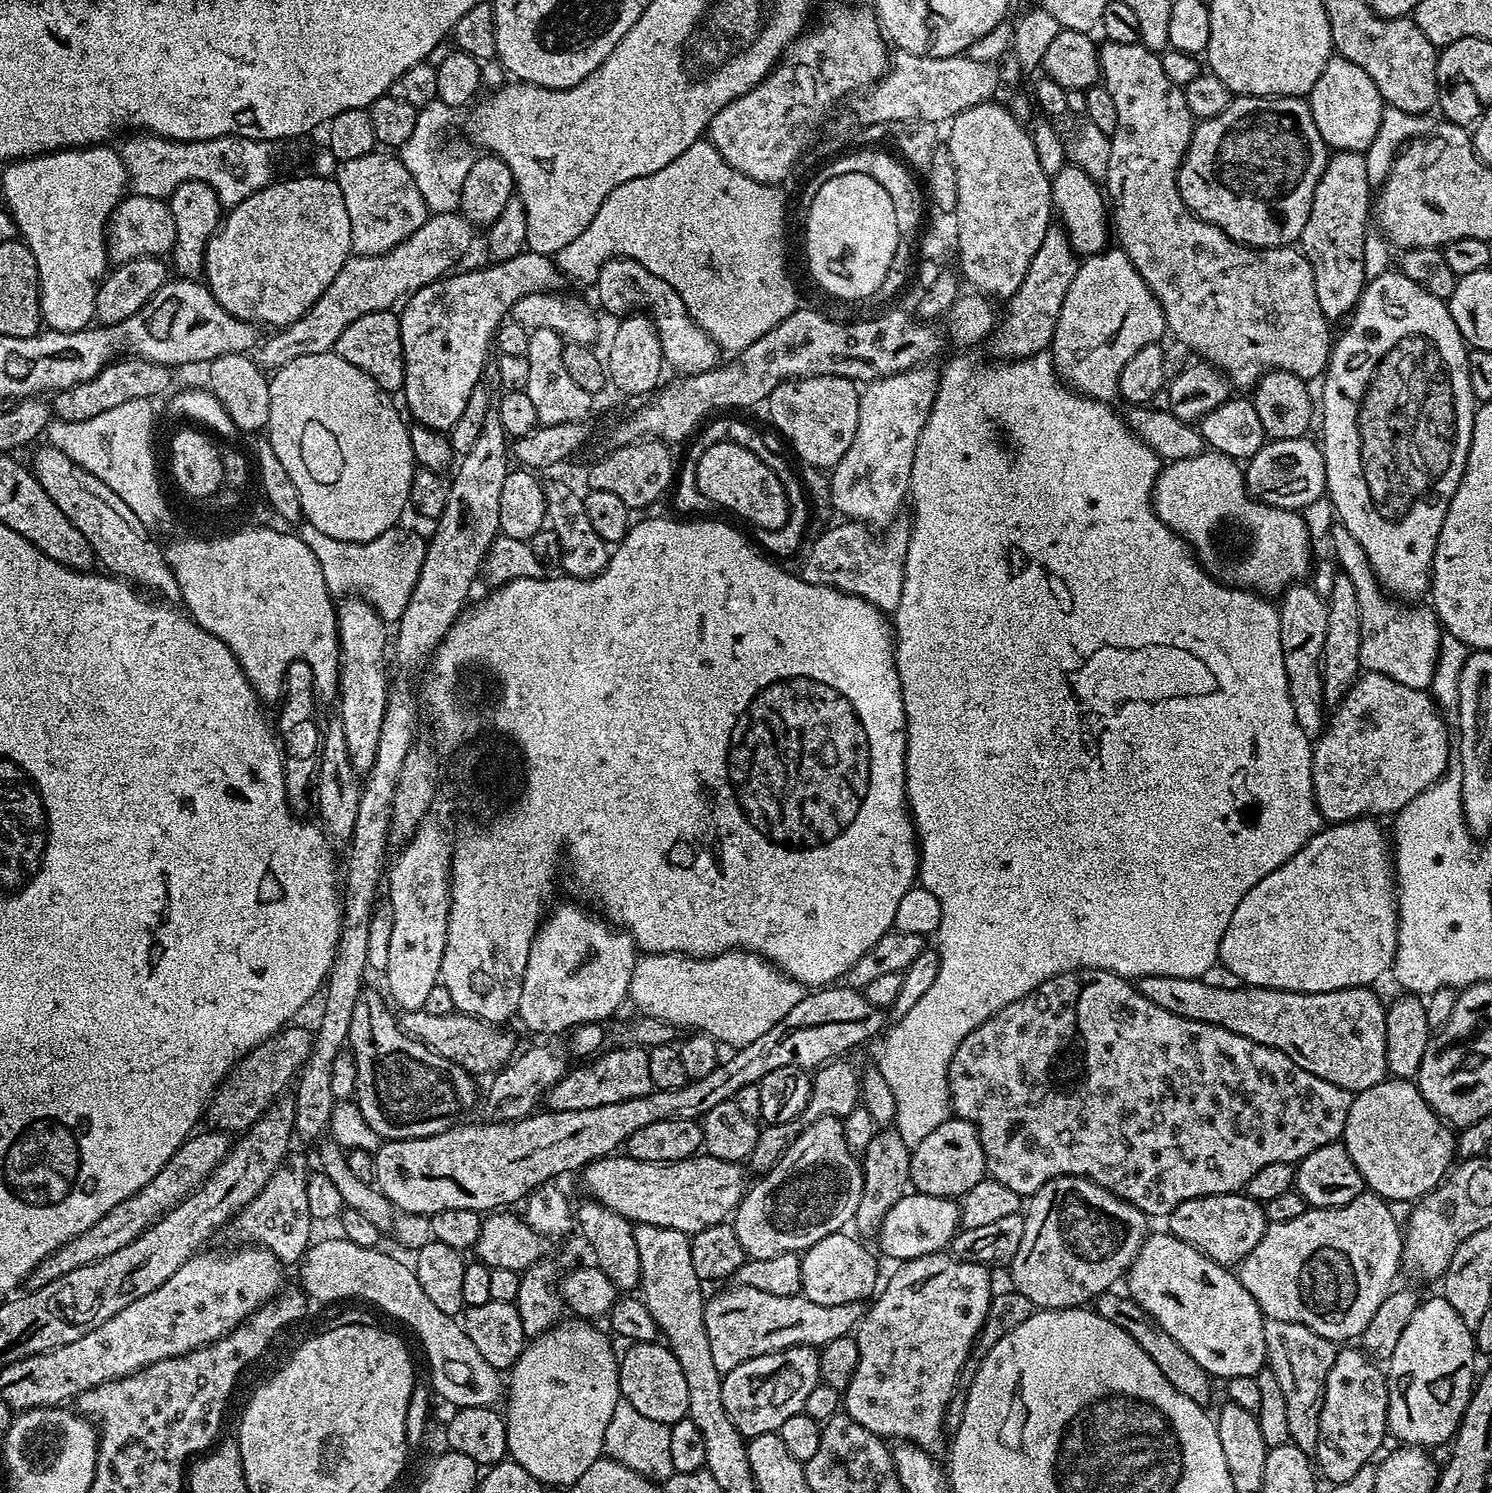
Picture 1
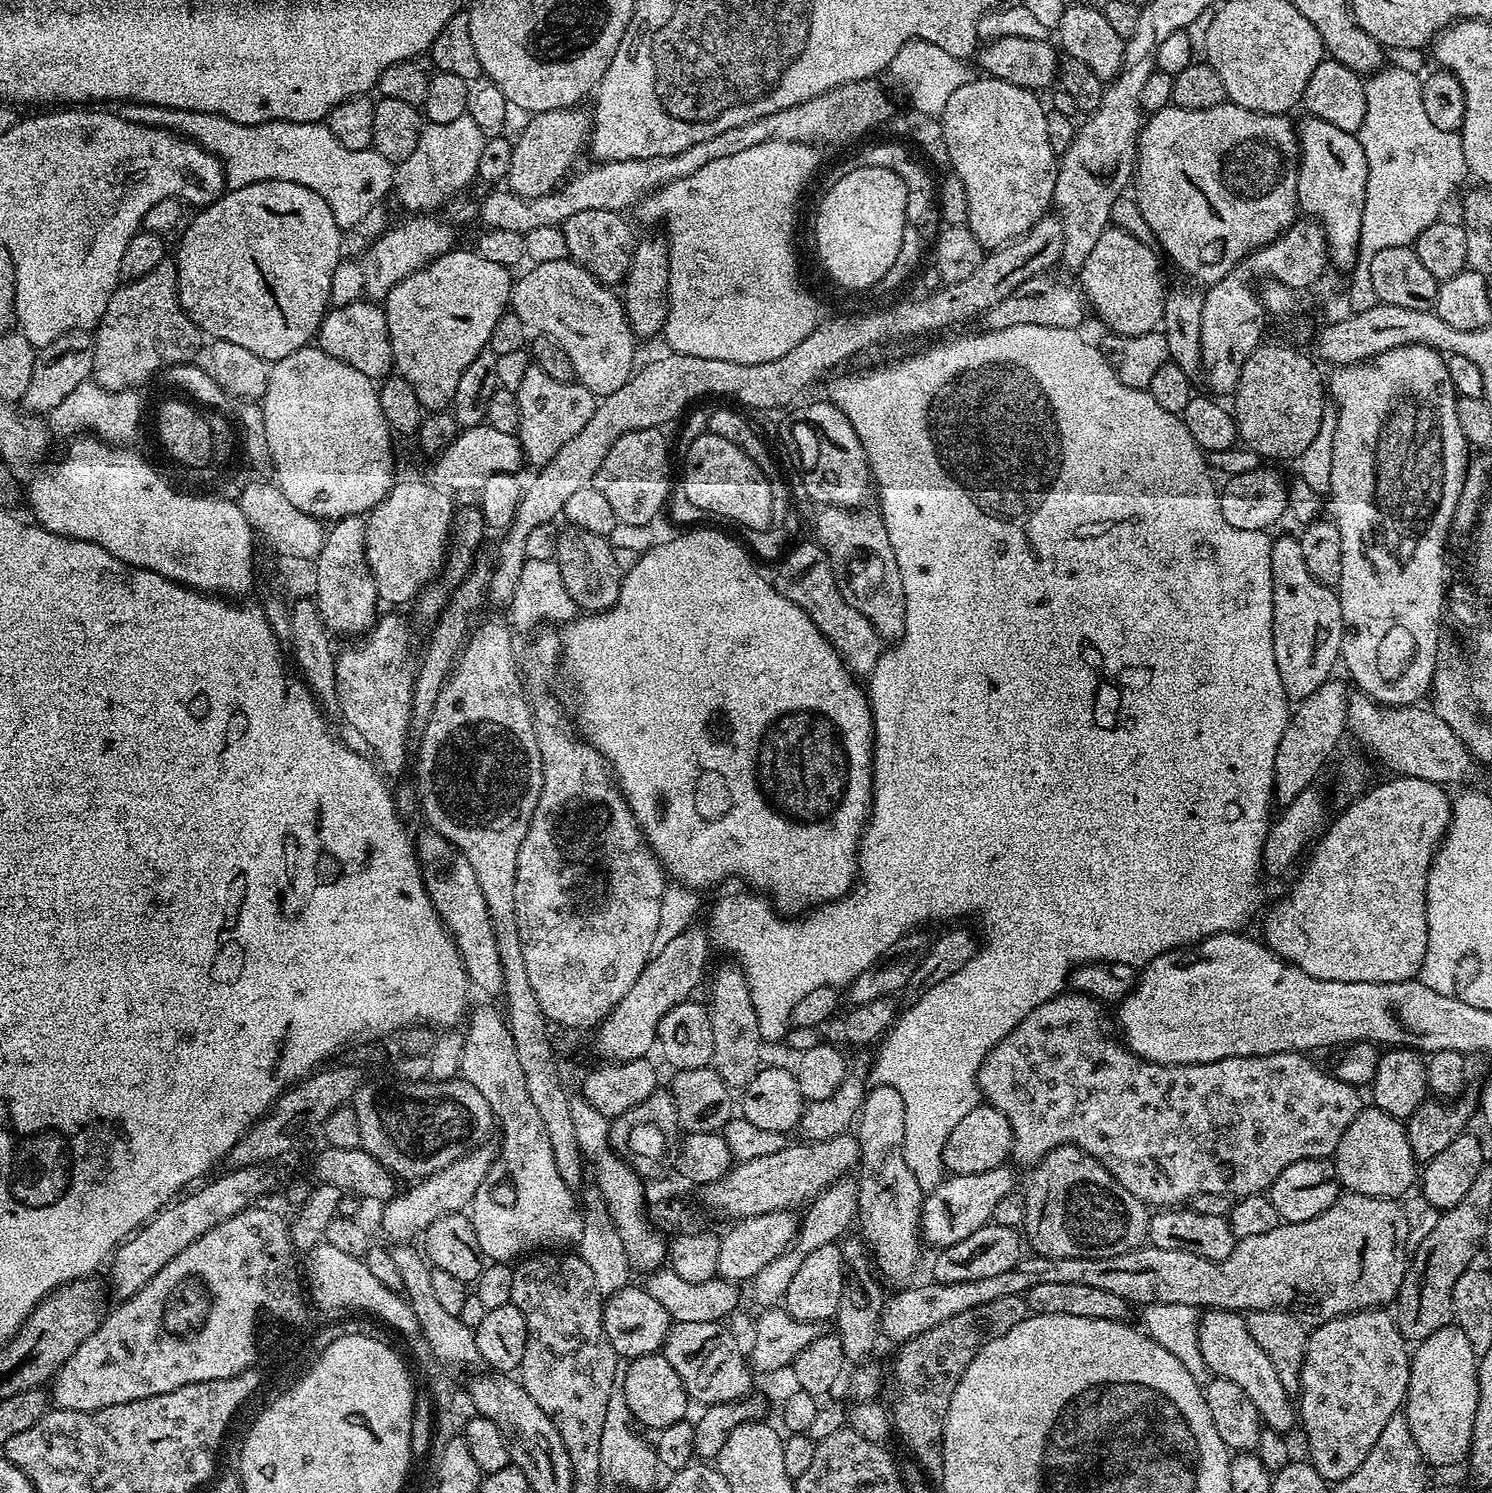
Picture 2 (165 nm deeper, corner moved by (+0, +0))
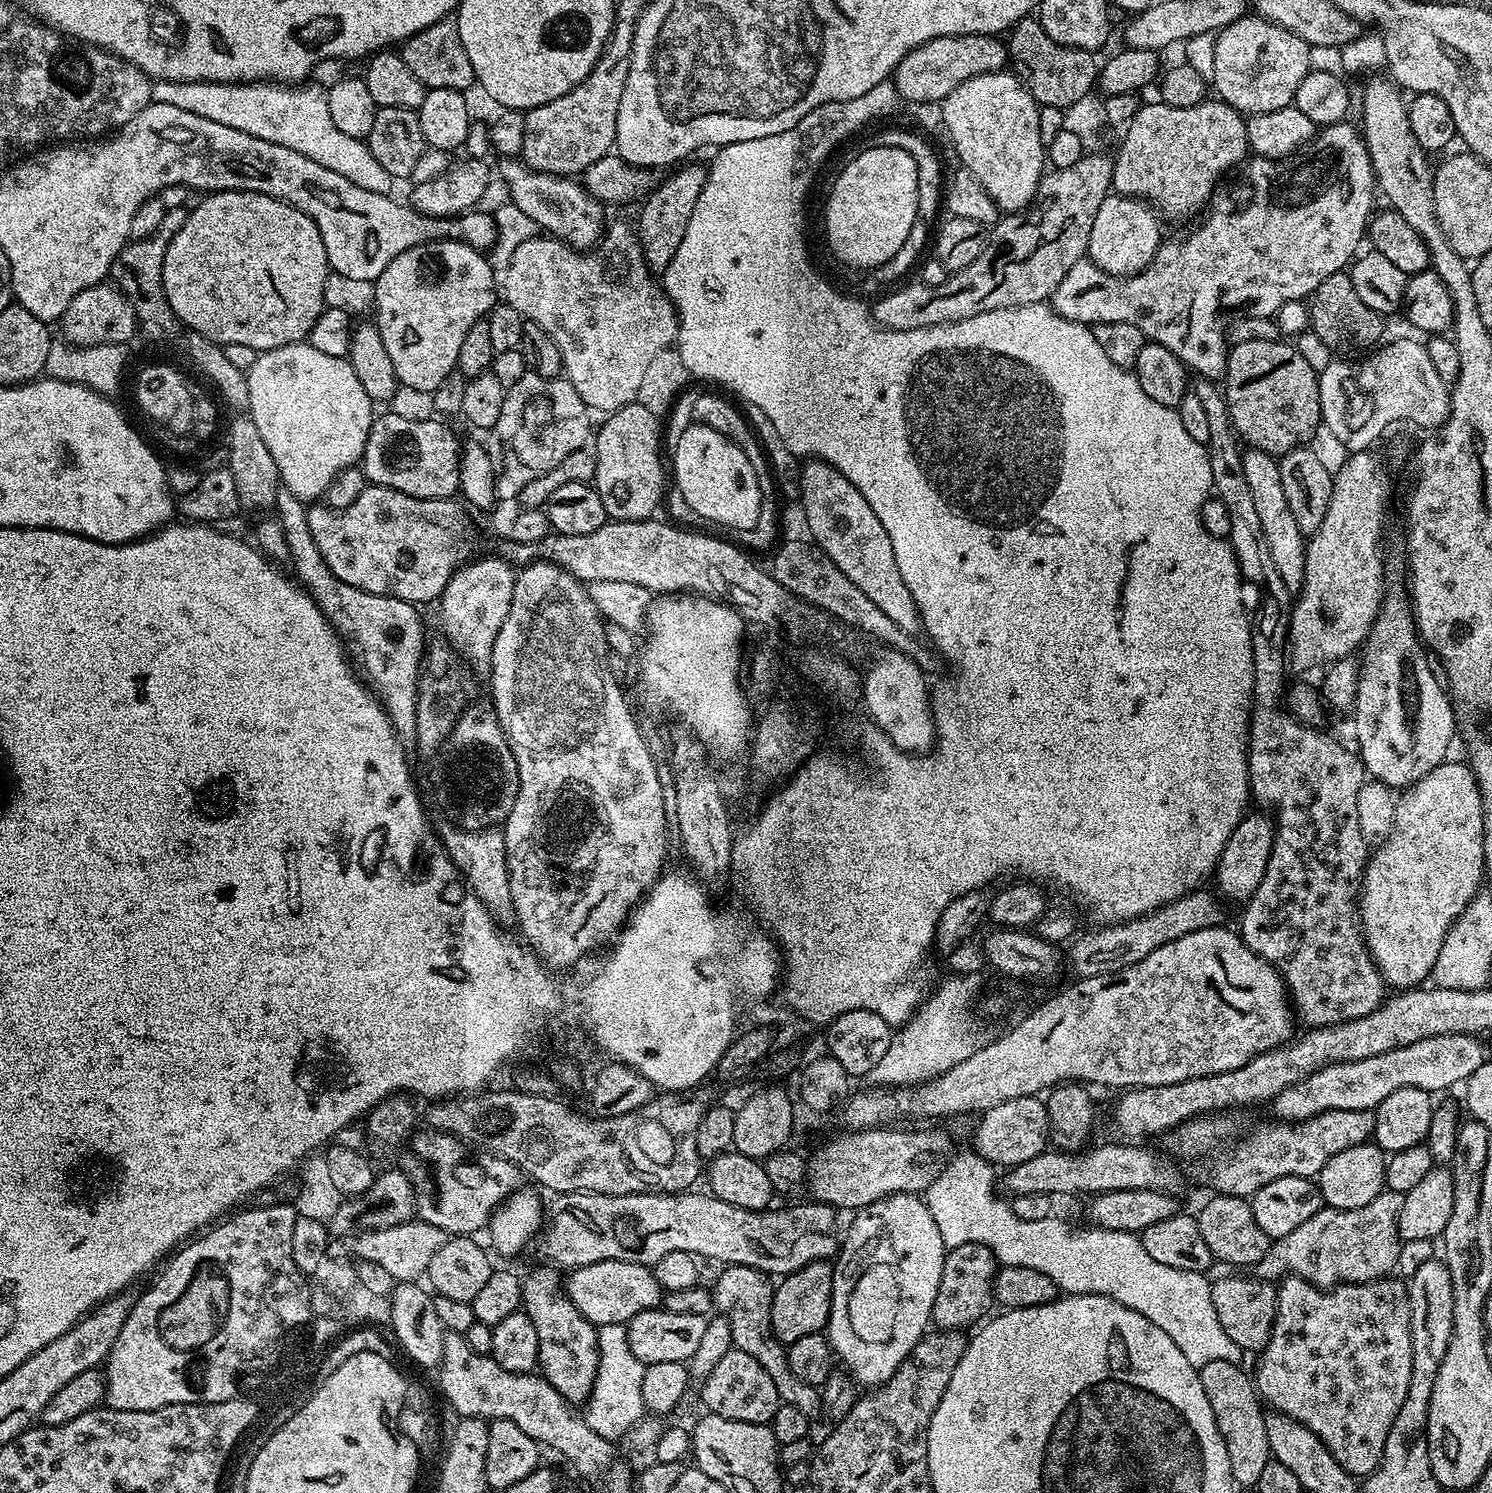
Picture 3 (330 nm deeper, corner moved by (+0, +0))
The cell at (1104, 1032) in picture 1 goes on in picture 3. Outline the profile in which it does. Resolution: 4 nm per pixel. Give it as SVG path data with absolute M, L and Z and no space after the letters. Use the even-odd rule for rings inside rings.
M1330 1110L1296 1123L1264 1124L1240 1136L1240 1128L1232 1116L1235 1115L1227 1111L1196 1116L1163 1137L1167 1155L1181 1165L1189 1164L1187 1175L1196 1176L1198 1183L1213 1188L1211 1191L1221 1196L1251 1198L1266 1182L1274 1182L1274 1178L1319 1177L1322 1166L1326 1166L1334 1154L1342 1154L1342 1150L1350 1146L1369 1143L1376 1130L1375 1111Z

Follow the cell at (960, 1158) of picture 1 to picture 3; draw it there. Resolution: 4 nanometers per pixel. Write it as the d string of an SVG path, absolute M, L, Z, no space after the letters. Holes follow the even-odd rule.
M1040 1096L1010 1098L1010 1102L1002 1102L999 1106L983 1112L979 1120L974 1152L989 1165L1001 1164L1001 1169L1007 1170L1022 1162L1030 1162L1030 1158L1038 1158L1038 1154L1042 1154L1049 1147L1048 1106Z

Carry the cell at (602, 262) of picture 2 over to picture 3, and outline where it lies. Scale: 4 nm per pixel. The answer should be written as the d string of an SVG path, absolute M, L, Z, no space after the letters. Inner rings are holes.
M504 158L499 161L500 176L508 183L511 203L534 218L536 226L553 239L561 240L572 248L587 250L596 247L606 232L605 207L573 177L551 176L545 172L533 172L529 164L520 158Z

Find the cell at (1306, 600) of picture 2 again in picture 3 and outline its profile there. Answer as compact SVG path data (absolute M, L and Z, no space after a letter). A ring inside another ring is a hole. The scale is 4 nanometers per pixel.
M1248 448L1242 458L1242 471L1246 473L1246 483L1250 486L1254 506L1258 509L1258 518L1262 521L1262 534L1266 534L1266 542L1270 542L1270 554L1274 557L1274 566L1278 566L1278 574L1282 574L1282 582L1286 582L1288 589L1293 594L1299 593L1306 570L1306 534L1298 526L1290 505L1286 503L1277 457L1257 448Z

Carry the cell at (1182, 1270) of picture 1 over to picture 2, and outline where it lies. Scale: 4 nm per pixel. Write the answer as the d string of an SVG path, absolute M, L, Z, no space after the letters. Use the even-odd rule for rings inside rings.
M1208 1310L1199 1317L1200 1349L1202 1358L1206 1358L1206 1366L1212 1376L1221 1376L1237 1386L1254 1402L1260 1412L1261 1421L1267 1427L1281 1434L1298 1424L1298 1408L1293 1397L1282 1386L1278 1379L1278 1370L1274 1370L1274 1362L1262 1351L1262 1346L1250 1338L1247 1319L1238 1312L1221 1312Z

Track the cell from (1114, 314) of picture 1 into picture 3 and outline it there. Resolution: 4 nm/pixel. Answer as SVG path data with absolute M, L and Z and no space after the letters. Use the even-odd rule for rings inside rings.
M1109 194L1098 208L1094 227L1090 229L1087 259L1093 260L1102 270L1115 276L1133 276L1147 268L1160 249L1160 223L1161 217L1147 201L1139 197Z

